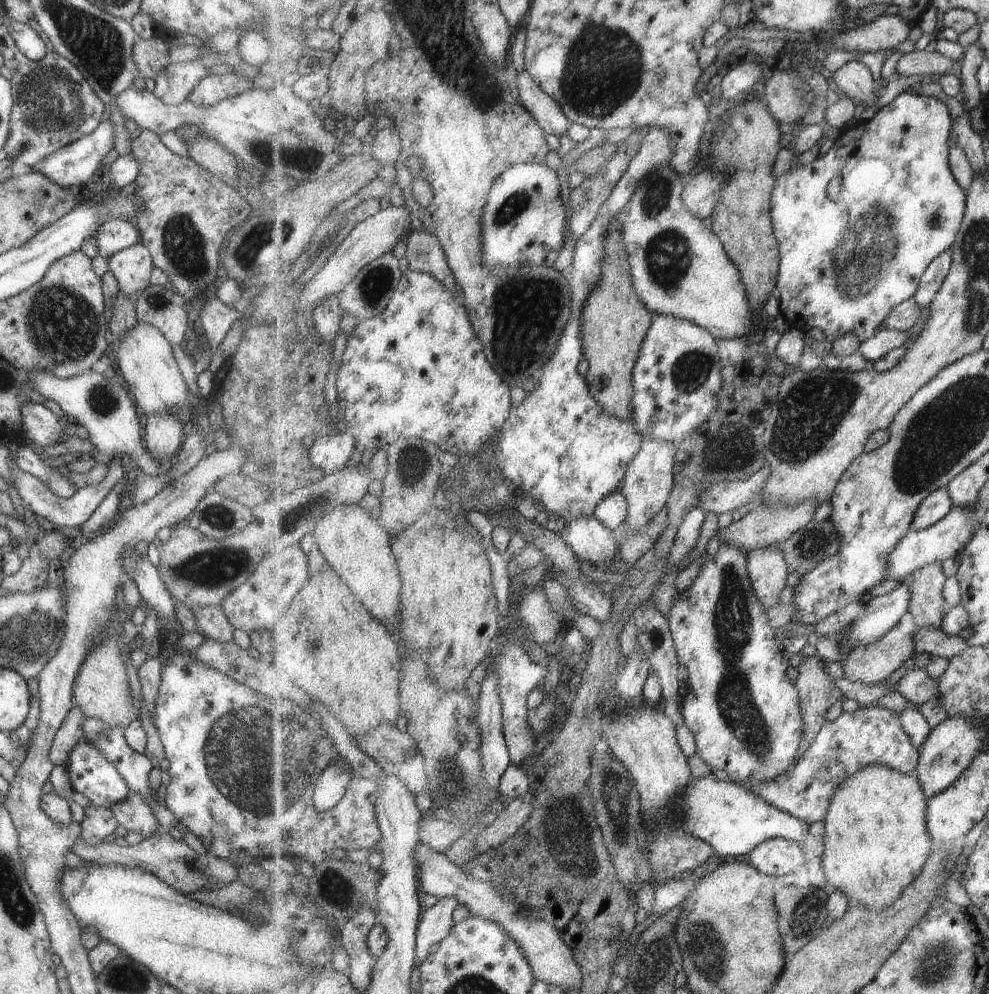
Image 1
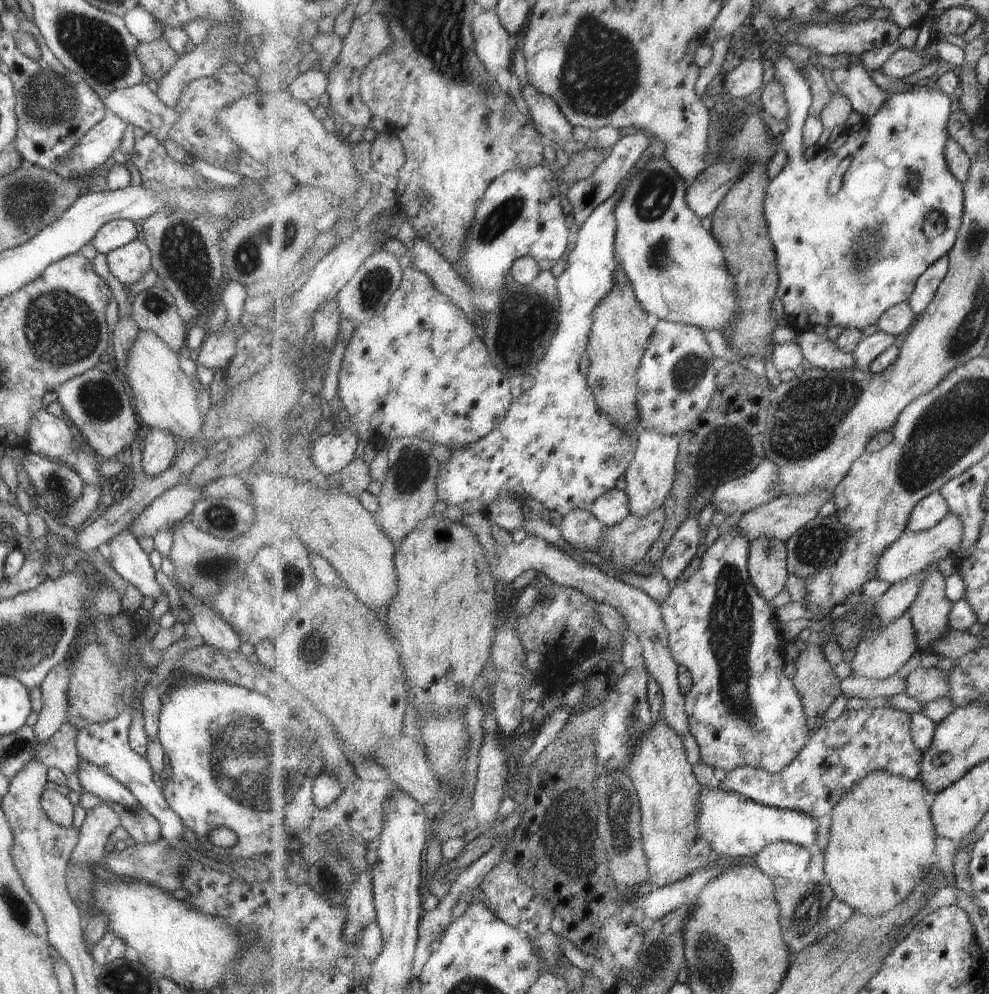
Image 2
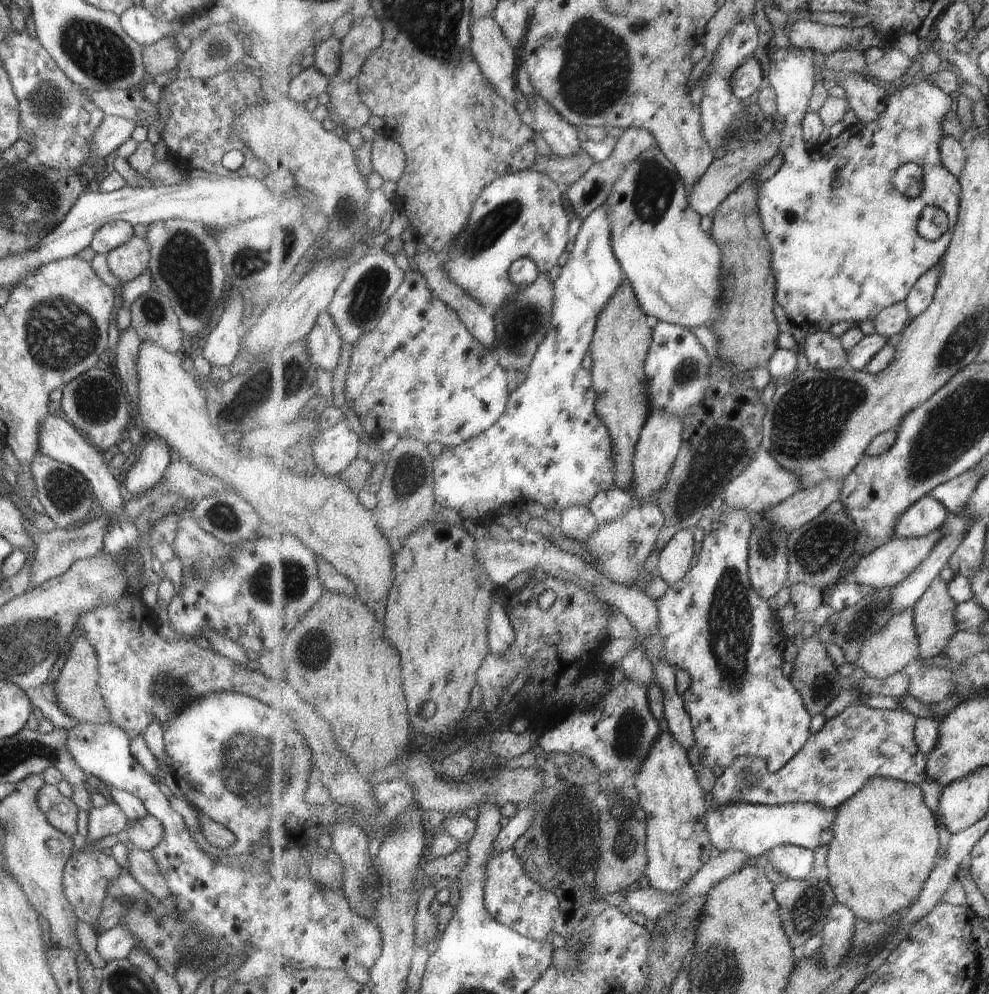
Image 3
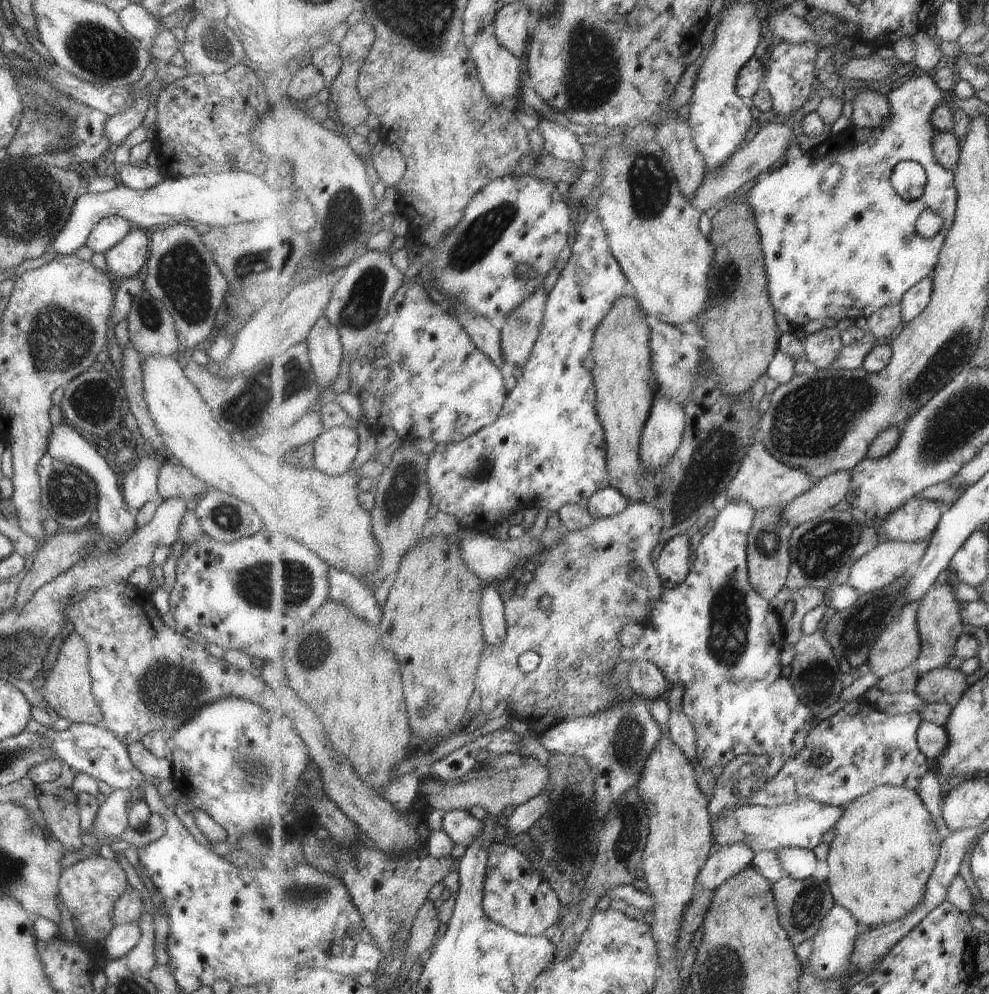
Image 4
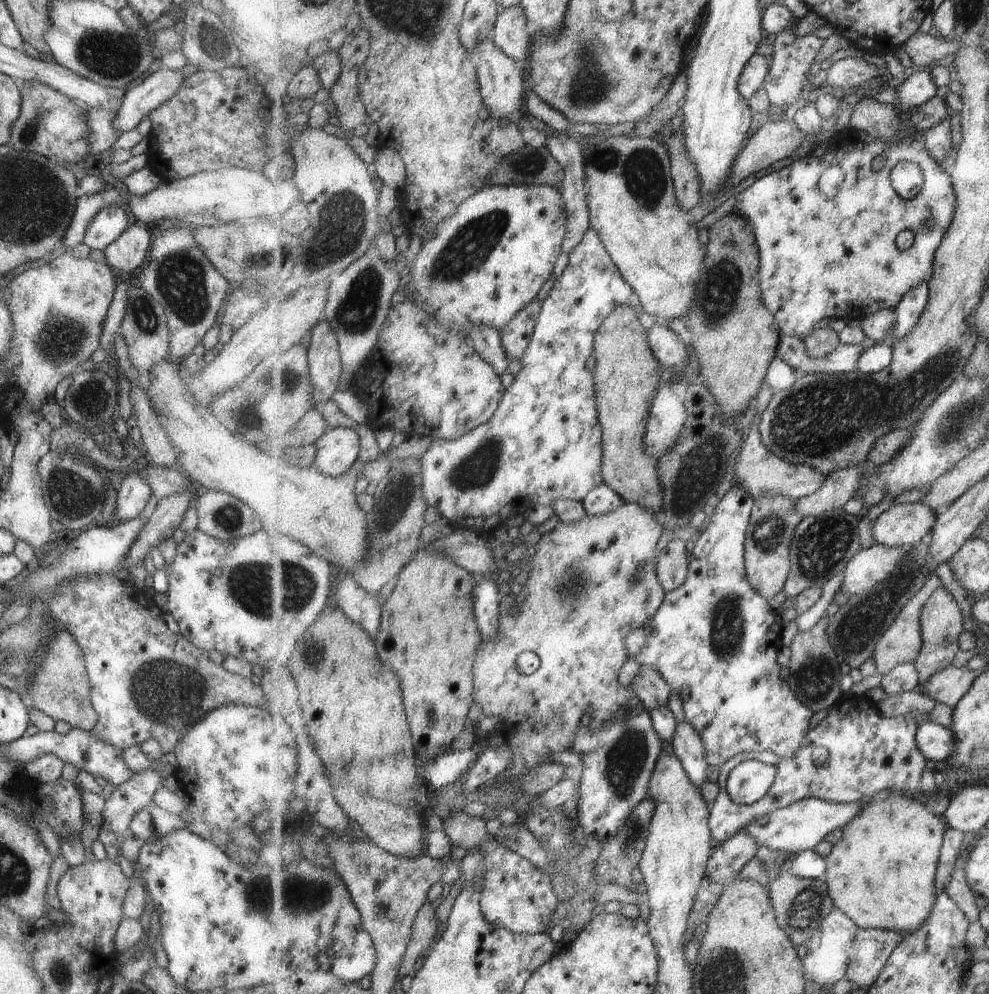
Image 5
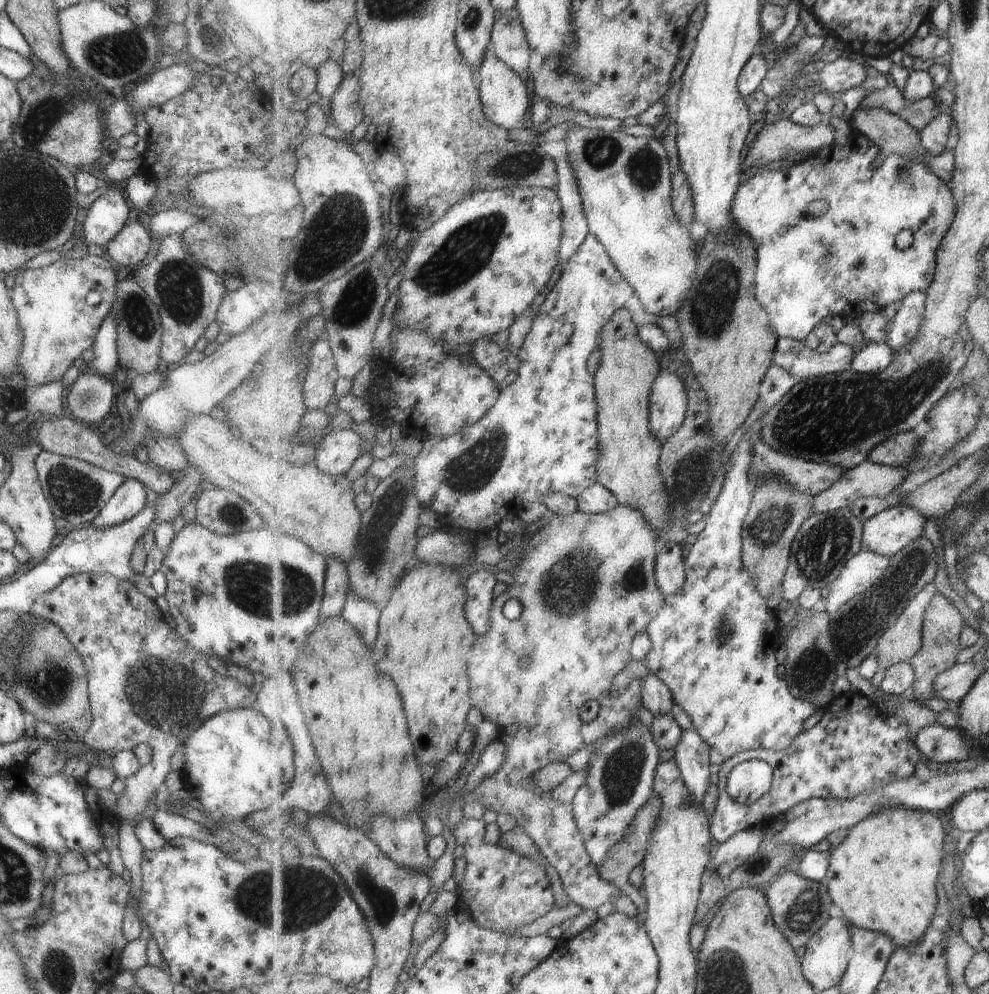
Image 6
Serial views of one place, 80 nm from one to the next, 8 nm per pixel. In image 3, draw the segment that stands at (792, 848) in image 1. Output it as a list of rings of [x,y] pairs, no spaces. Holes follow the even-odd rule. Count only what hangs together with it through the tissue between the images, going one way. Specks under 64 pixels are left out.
[[[781,845],[766,853],[773,866],[789,878],[809,878],[815,864],[815,852],[797,845]]]

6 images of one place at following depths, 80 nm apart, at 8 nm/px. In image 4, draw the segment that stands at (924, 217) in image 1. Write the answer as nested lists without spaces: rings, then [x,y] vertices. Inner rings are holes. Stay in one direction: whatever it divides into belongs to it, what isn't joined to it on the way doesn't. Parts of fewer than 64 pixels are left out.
[[[780,41],[770,54],[768,71],[766,73],[765,88],[772,94],[774,111],[789,118],[799,112],[805,102],[813,96],[821,75],[815,69],[815,60],[820,46],[817,43],[792,43]],[[929,72],[927,76],[918,76],[912,78],[899,88],[891,91],[886,91],[890,102],[890,112],[888,118],[881,126],[874,129],[868,129],[857,126],[849,126],[846,130],[843,130],[840,134],[829,136],[824,142],[818,144],[812,149],[805,151],[797,139],[790,142],[789,149],[786,150],[785,163],[780,169],[777,169],[774,173],[761,179],[754,187],[750,188],[745,194],[745,200],[751,205],[753,214],[755,215],[756,222],[758,223],[758,229],[762,235],[762,243],[764,246],[764,254],[766,255],[766,273],[768,276],[768,287],[771,295],[771,300],[774,303],[776,310],[781,313],[789,322],[791,328],[801,329],[805,328],[809,322],[815,322],[815,320],[835,320],[835,322],[841,322],[841,320],[856,320],[857,318],[868,319],[877,309],[889,305],[899,305],[906,296],[907,291],[913,288],[918,282],[921,282],[924,278],[931,277],[934,274],[934,270],[939,262],[939,257],[943,247],[946,245],[946,238],[954,225],[956,212],[958,209],[958,187],[955,184],[955,175],[953,171],[950,171],[938,161],[937,155],[934,153],[934,138],[937,134],[937,130],[932,125],[932,116],[935,109],[950,96],[939,88],[938,83],[935,82],[932,74]],[[903,161],[917,161],[923,168],[925,168],[928,183],[926,184],[925,194],[914,201],[908,201],[901,198],[901,195],[894,189],[892,185],[893,169]],[[833,164],[840,164],[842,166],[842,175],[834,186],[833,192],[822,192],[821,186],[825,182],[825,174],[829,168],[833,168]],[[925,208],[930,208],[935,213],[939,214],[943,220],[943,228],[933,238],[923,238],[919,236],[919,232],[915,230],[915,222],[919,220],[921,212]]]

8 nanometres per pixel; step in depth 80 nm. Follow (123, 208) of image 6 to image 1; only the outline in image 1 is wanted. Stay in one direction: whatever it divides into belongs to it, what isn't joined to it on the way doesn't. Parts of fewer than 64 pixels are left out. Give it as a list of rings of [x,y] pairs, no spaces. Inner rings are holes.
[[[107,219],[96,228],[95,244],[99,256],[108,259],[115,252],[134,245],[140,233],[135,225],[125,219]]]

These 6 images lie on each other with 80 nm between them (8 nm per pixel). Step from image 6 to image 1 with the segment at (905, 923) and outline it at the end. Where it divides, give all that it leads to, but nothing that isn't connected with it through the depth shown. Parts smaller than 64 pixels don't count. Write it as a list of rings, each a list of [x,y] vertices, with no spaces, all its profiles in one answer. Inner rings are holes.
[[[881,763],[863,767],[837,790],[824,820],[823,870],[829,882],[849,896],[851,907],[865,903],[880,911],[893,906],[903,889],[923,872],[936,846],[927,826],[928,801],[917,777]]]

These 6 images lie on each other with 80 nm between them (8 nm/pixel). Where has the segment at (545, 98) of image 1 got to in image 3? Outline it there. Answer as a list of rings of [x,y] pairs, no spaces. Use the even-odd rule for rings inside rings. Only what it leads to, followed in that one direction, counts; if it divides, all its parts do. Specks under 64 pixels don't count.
[[[535,94],[527,98],[527,104],[534,114],[534,131],[549,144],[556,155],[570,157],[583,150],[577,138],[578,128],[567,122],[551,103]]]

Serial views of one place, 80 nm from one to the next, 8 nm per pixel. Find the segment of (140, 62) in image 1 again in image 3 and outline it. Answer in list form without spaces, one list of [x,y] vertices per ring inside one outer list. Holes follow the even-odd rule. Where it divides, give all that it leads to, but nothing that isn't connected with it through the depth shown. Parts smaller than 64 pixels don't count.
[[[171,35],[167,37],[160,38],[150,45],[142,47],[142,57],[144,58],[144,64],[147,66],[146,74],[151,77],[175,68],[178,62],[175,59],[176,44],[173,42]]]

